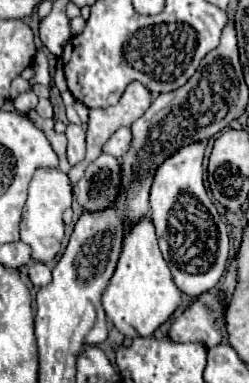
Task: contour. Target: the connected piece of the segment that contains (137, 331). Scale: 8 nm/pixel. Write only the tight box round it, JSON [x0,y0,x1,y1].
[102,216,182,338]

